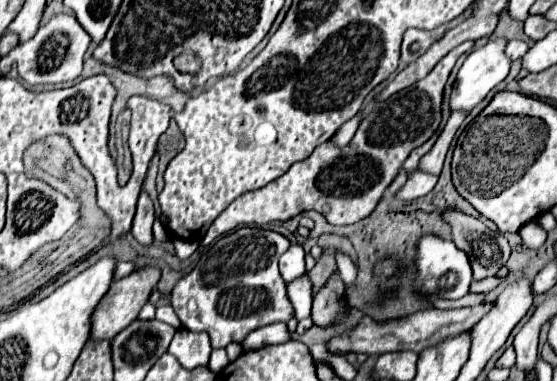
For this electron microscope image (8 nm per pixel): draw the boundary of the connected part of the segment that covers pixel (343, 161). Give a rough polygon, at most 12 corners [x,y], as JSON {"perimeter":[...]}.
{"perimeter":[[473,42],[393,94],[339,148],[331,140],[213,222],[305,210],[333,226],[367,218],[405,156],[439,128],[445,82]]}

